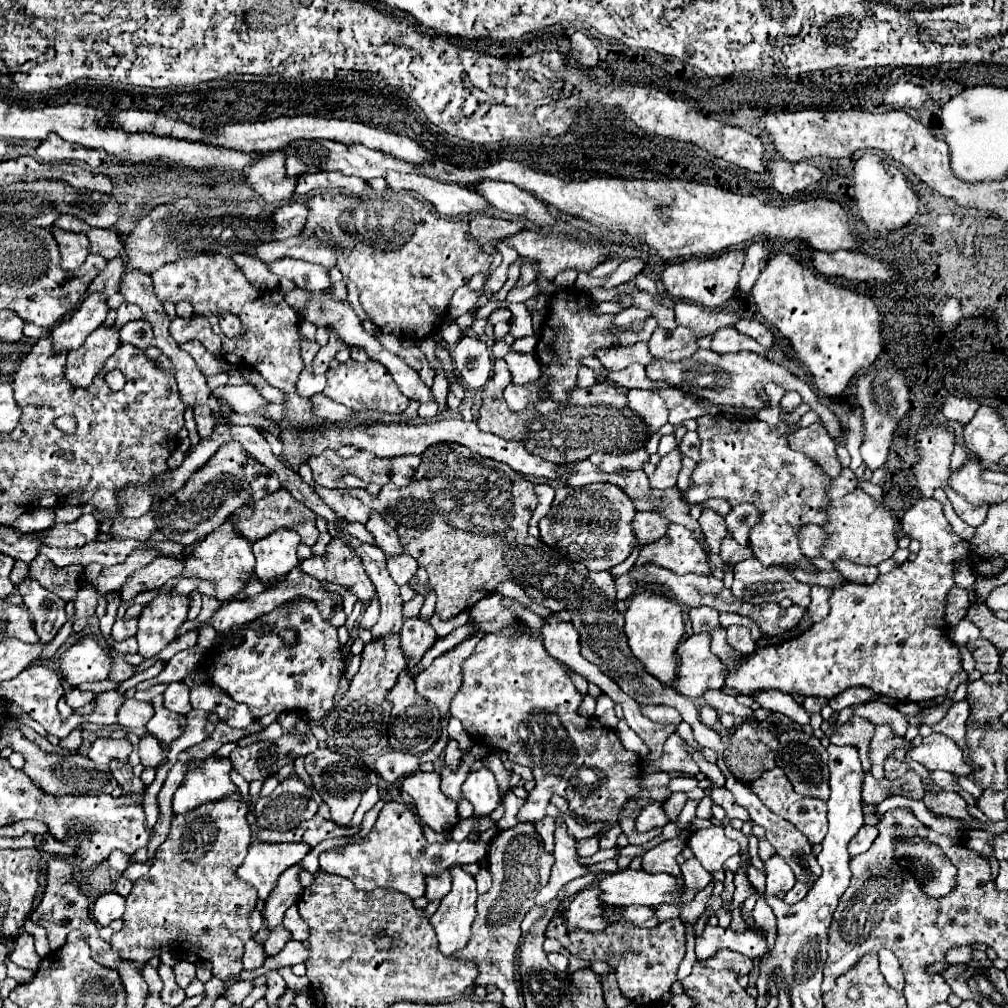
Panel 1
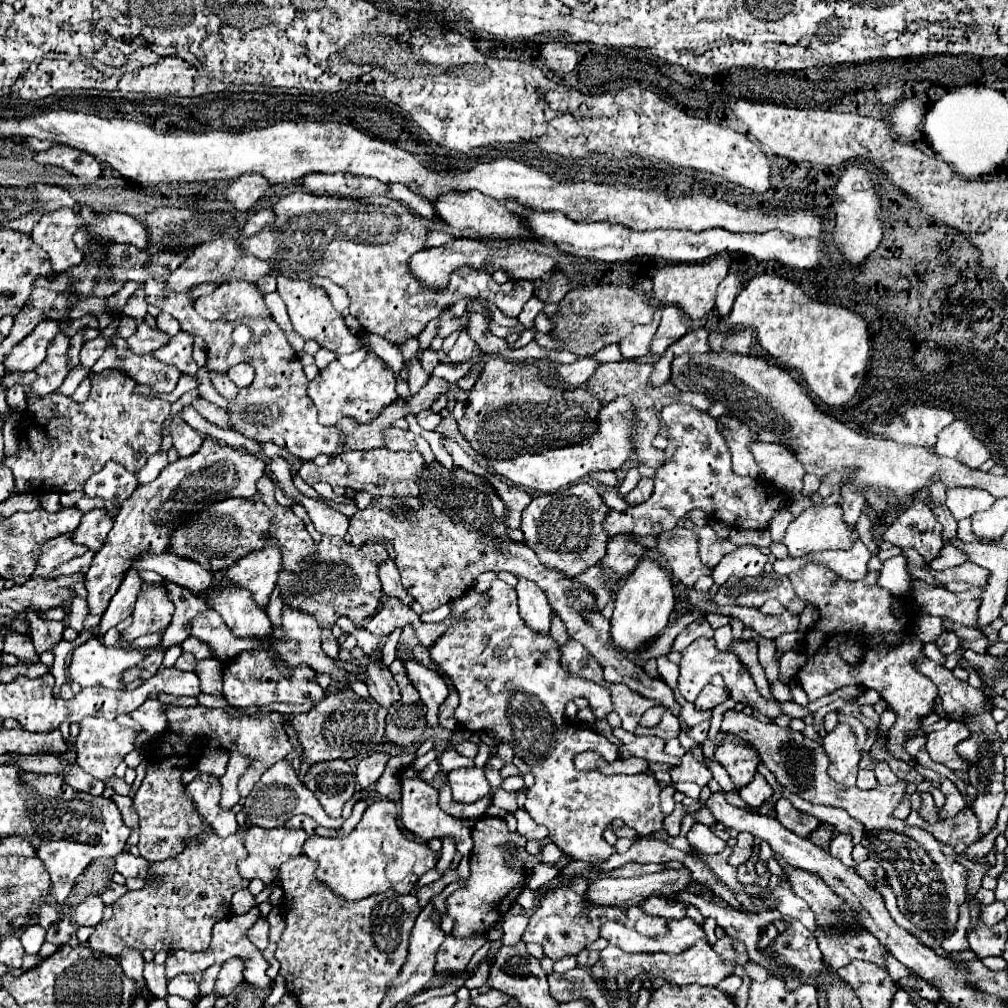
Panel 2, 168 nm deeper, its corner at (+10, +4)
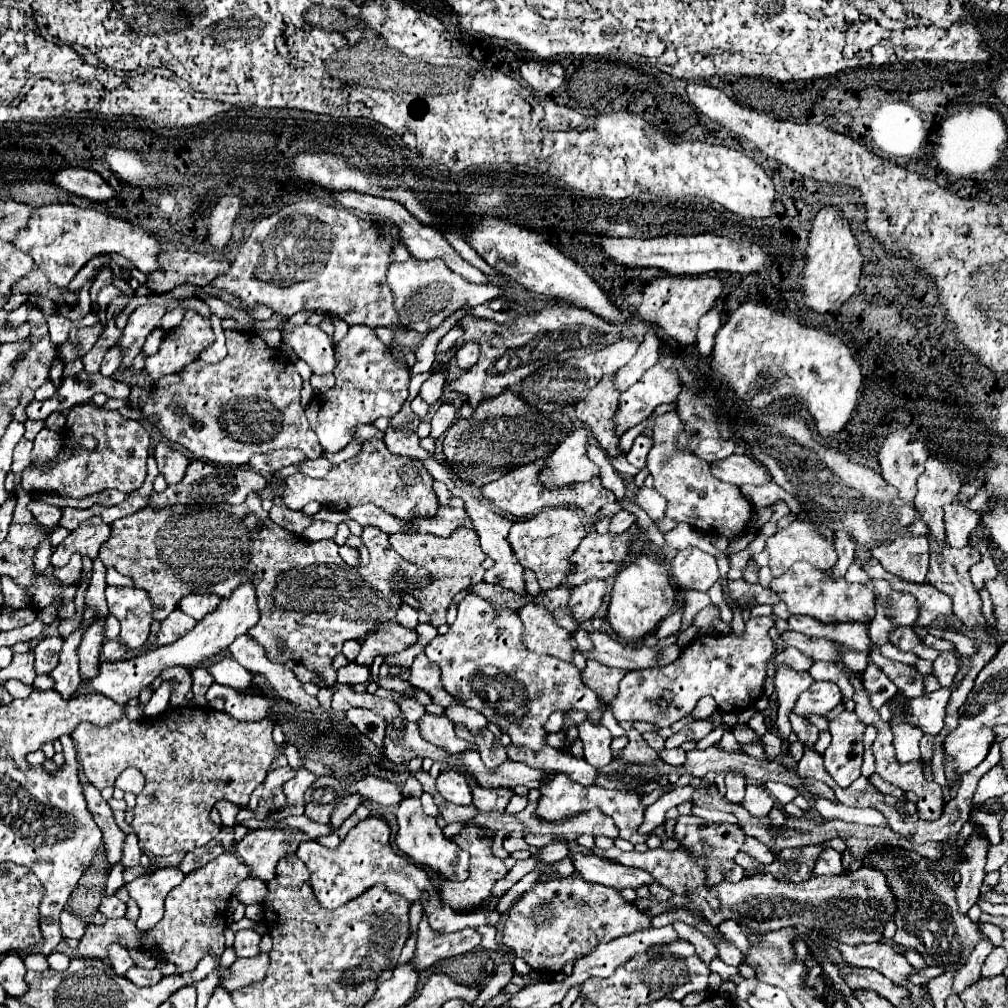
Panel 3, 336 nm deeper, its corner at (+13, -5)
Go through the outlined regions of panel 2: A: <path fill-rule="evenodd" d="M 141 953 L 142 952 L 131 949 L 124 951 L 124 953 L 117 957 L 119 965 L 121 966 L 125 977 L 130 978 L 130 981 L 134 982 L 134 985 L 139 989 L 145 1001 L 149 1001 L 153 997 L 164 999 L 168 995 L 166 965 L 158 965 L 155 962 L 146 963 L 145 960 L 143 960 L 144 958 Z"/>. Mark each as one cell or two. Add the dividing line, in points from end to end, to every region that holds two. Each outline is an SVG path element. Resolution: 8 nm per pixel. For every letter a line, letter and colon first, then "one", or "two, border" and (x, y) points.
A: two, border (146, 963), (142, 969), (142, 975), (145, 987), (154, 996)

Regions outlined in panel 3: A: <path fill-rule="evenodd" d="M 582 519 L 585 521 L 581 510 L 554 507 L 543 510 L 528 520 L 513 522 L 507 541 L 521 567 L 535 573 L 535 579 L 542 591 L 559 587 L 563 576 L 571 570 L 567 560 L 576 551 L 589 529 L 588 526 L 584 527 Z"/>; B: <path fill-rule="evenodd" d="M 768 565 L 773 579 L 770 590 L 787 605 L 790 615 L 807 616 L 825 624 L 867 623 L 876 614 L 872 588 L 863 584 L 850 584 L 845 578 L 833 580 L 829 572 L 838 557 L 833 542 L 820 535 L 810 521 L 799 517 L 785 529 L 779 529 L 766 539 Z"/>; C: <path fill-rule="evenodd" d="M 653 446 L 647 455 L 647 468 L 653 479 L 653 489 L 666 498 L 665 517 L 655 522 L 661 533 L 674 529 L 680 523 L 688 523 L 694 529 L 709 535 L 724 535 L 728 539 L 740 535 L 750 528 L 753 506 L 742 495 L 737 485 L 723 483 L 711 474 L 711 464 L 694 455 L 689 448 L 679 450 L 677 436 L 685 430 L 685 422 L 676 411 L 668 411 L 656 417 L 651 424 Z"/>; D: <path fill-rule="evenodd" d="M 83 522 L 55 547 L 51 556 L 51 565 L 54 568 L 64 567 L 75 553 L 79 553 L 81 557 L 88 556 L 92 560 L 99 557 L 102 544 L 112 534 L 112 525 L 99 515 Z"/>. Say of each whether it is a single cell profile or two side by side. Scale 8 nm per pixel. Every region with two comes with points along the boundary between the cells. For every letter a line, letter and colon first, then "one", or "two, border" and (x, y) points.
A: one
B: two, border (828, 572), (816, 569), (805, 560), (797, 560), (783, 573), (773, 578)
C: one
D: one

